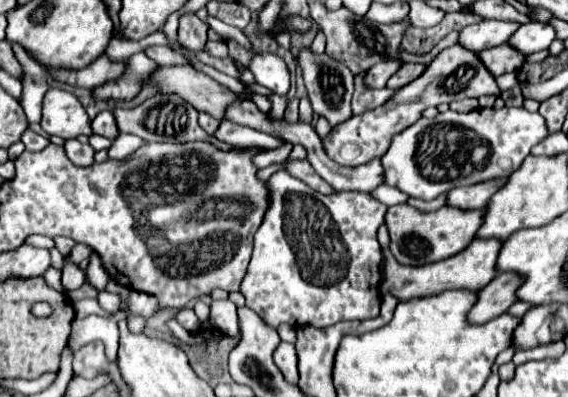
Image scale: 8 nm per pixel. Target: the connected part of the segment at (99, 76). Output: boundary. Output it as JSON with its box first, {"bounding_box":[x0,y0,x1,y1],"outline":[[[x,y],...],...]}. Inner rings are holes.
{"bounding_box":[49,55,125,91],"outline":[[[101,55],[89,63],[89,67],[77,71],[49,71],[49,75],[55,81],[93,91],[93,87],[101,87],[109,83],[109,79],[119,79],[121,71],[125,71],[125,61],[111,61],[107,55]]]}

